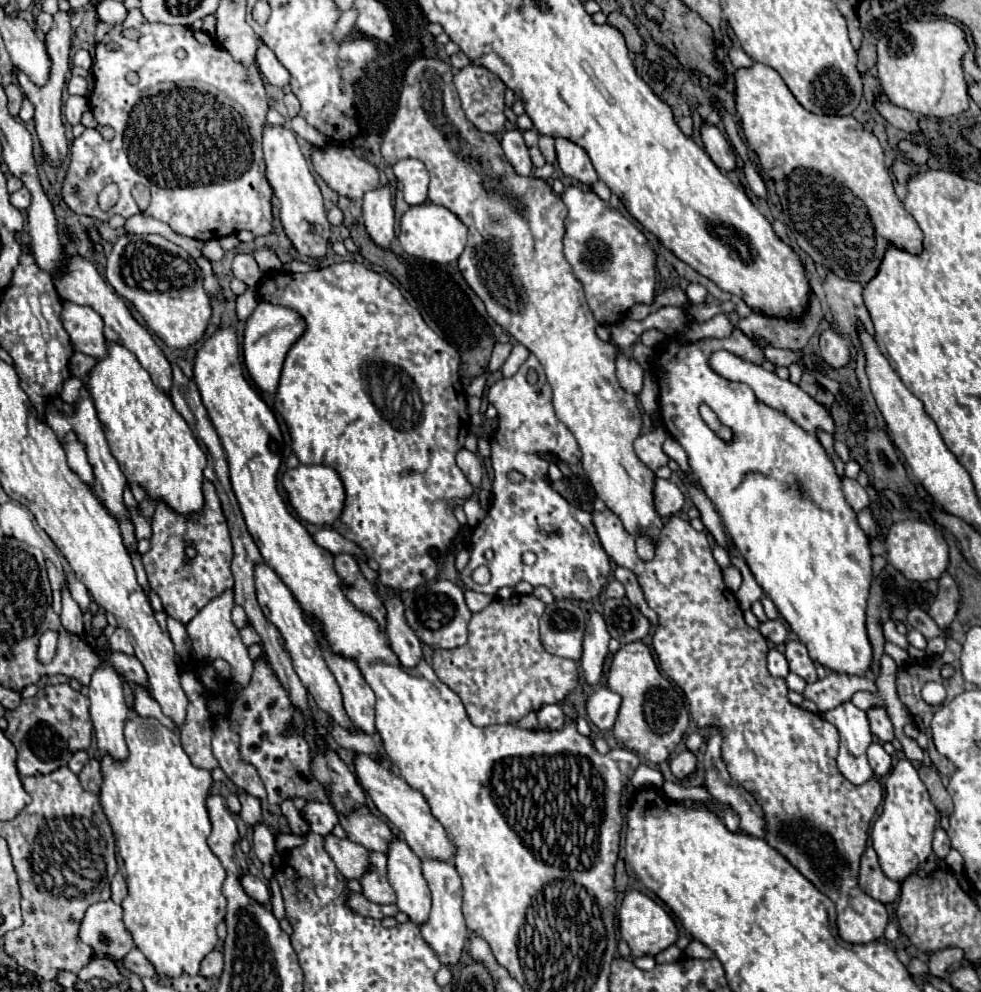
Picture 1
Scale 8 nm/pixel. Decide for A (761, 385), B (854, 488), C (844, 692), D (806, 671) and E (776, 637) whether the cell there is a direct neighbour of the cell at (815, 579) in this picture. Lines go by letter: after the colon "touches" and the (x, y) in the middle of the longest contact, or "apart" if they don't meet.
A: touches (751, 388)
B: touches (846, 499)
C: touches (847, 672)
D: touches (807, 651)
E: touches (783, 621)

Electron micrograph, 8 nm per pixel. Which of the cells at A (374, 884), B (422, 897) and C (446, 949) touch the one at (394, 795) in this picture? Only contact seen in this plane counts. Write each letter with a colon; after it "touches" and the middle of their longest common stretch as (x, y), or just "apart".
A: apart
B: touches (410, 847)
C: touches (436, 858)

